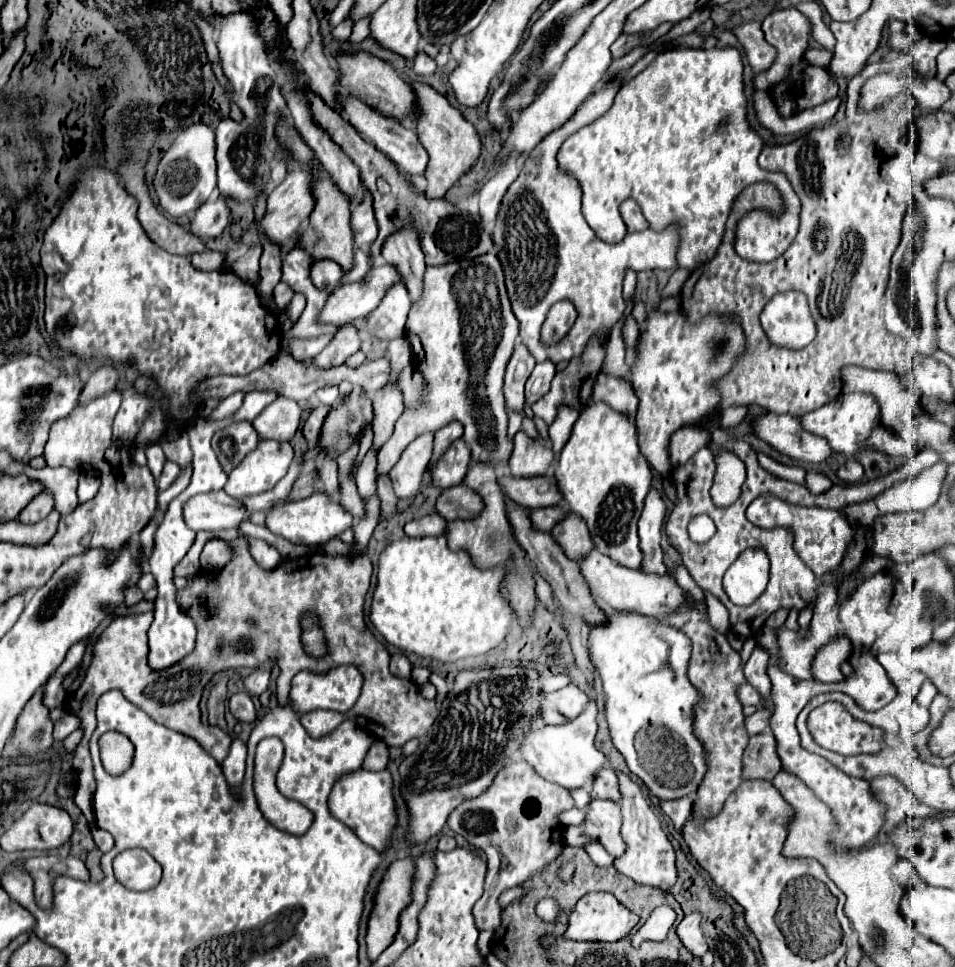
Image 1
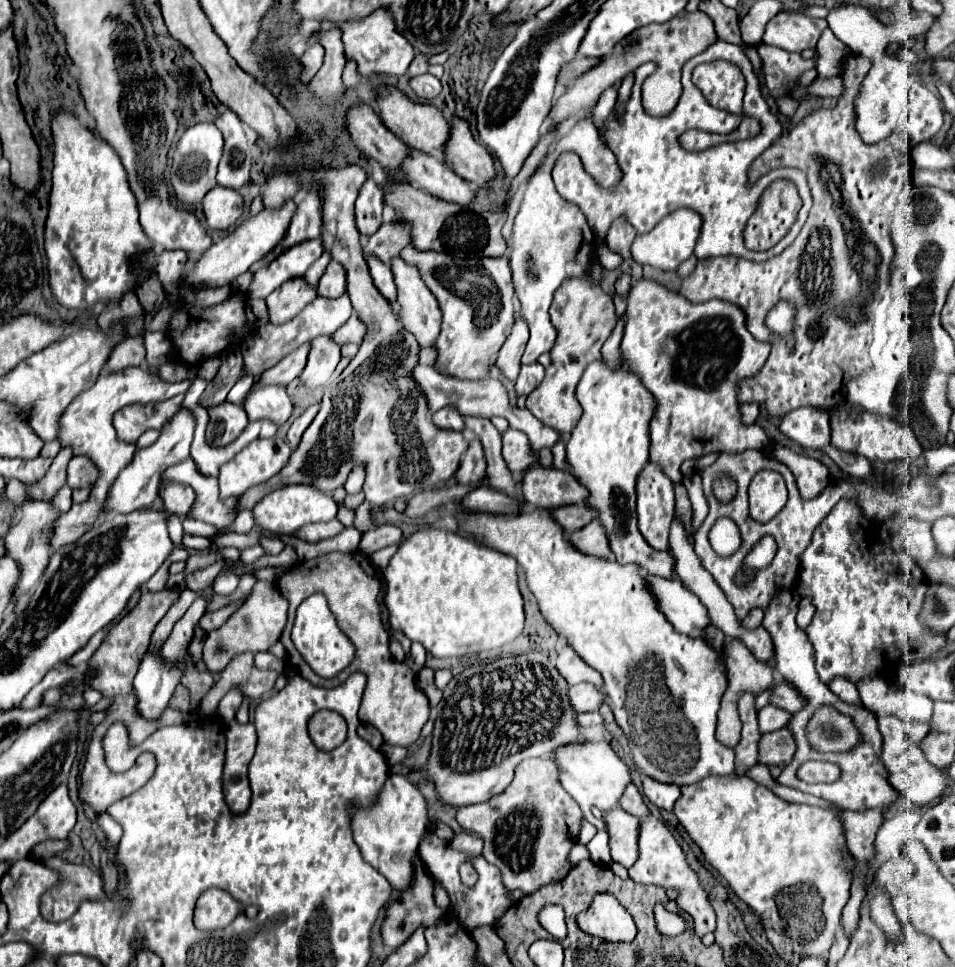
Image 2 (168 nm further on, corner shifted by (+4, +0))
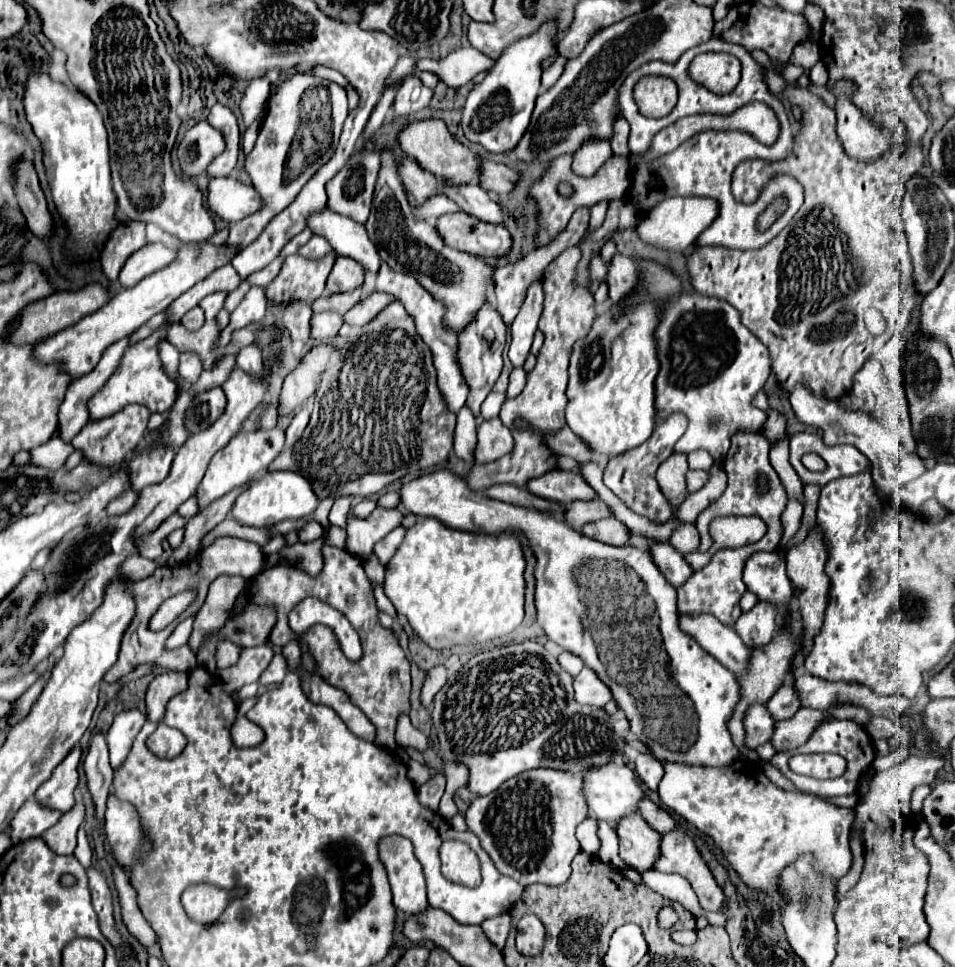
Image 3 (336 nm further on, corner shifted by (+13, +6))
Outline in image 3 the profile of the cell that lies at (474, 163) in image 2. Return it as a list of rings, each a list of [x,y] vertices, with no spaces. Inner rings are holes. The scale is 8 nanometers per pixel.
[[[479,160],[479,184],[487,190],[487,192],[495,192],[495,194],[509,194],[515,180],[517,180],[517,172],[511,170],[505,164],[497,164],[497,162],[487,162],[487,160]]]

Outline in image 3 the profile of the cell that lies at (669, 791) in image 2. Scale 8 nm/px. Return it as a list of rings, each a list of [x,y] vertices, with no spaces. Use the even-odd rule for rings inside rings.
[[[639,754],[635,760],[635,770],[641,778],[641,782],[649,788],[649,790],[657,790],[661,778],[663,778],[663,764],[657,762],[655,758],[649,758],[649,754]]]

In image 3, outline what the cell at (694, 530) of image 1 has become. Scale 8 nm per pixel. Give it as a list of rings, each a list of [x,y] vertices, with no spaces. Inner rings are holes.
[[[689,470],[689,472],[687,472],[687,490],[689,490],[689,492],[701,490],[701,488],[705,486],[707,478],[709,478],[709,474],[703,472],[703,470]]]

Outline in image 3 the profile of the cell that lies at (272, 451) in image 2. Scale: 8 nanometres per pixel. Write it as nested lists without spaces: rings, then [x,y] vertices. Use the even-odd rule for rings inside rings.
[[[271,428],[271,430],[257,430],[257,432],[249,432],[249,434],[239,434],[235,438],[229,440],[229,444],[225,448],[221,448],[209,462],[209,468],[205,472],[205,478],[201,482],[201,486],[197,488],[197,498],[199,498],[199,506],[209,506],[213,500],[221,498],[223,494],[231,492],[233,488],[239,488],[243,484],[247,484],[249,480],[257,478],[259,474],[263,474],[267,470],[267,466],[277,458],[277,454],[283,450],[285,444],[285,432],[279,428]]]

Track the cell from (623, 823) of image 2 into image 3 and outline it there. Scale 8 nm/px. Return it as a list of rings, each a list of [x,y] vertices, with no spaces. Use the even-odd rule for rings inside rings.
[[[627,814],[615,828],[621,840],[621,858],[637,872],[649,870],[657,858],[659,832],[655,832],[639,814]]]

